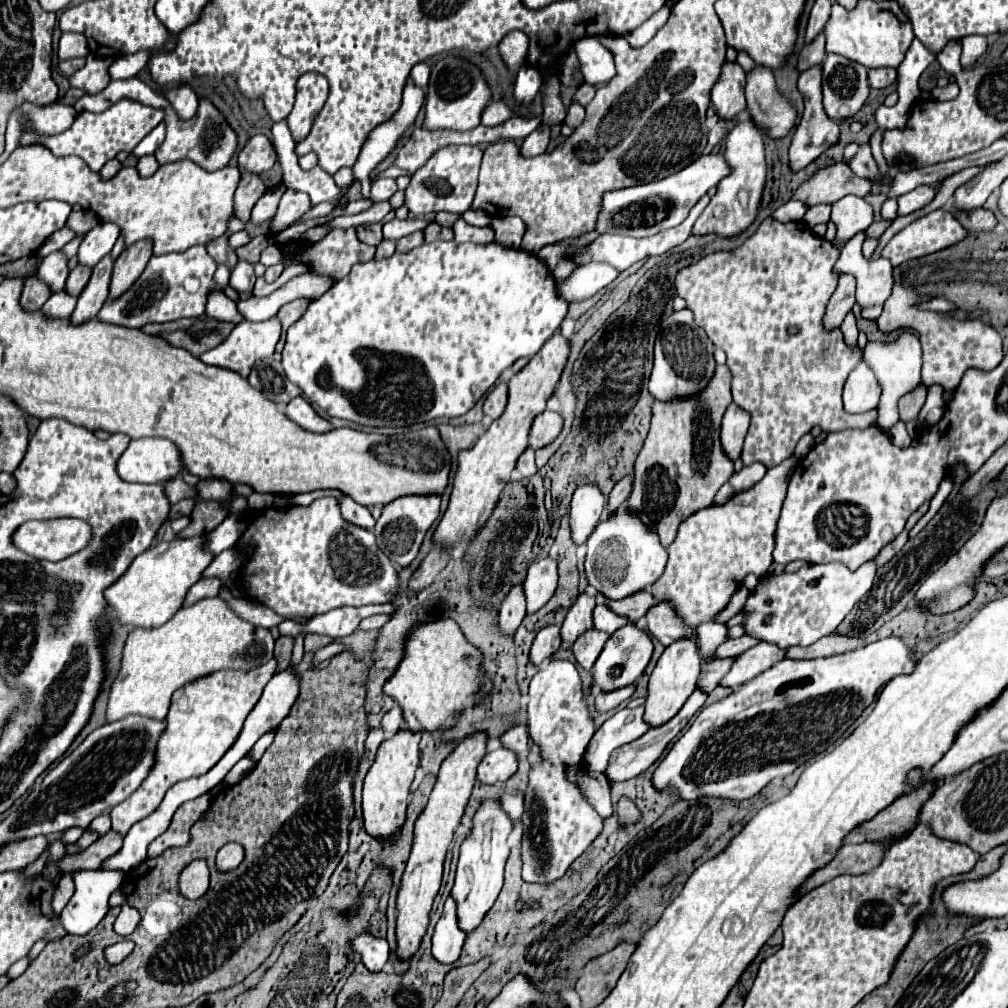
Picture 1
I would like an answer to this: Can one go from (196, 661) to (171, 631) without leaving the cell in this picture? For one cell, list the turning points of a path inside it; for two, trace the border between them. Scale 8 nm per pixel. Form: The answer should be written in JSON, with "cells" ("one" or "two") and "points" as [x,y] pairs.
{"cells":"one","points":[[185,644]]}

